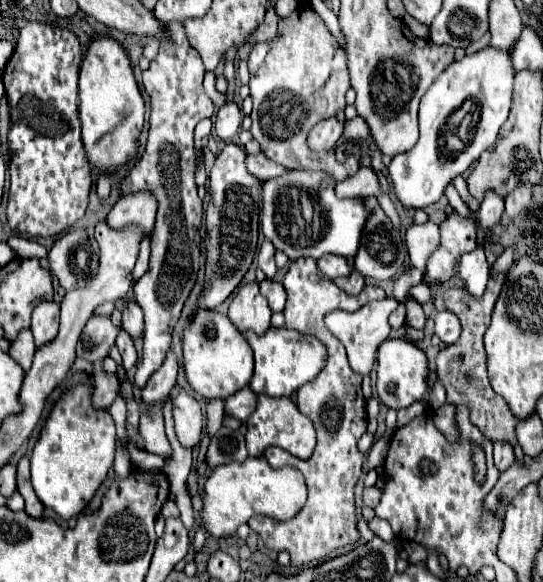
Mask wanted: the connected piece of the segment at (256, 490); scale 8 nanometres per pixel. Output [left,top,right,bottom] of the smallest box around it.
[200,457,306,537]

